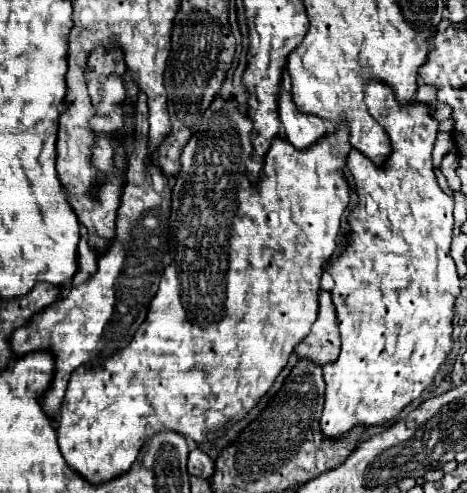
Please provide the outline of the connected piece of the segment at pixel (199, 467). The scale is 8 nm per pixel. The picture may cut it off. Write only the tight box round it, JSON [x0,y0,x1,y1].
[187,447,215,477]

